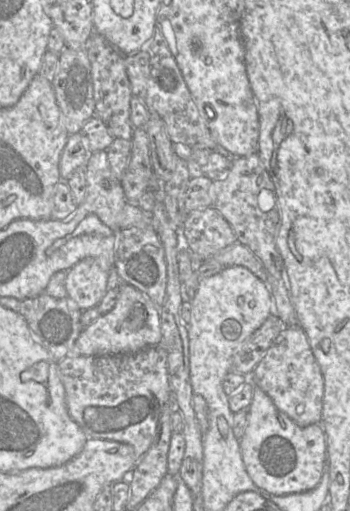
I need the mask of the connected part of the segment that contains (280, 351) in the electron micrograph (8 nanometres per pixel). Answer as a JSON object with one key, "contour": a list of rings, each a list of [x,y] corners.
{"contour":[[[297,324],[282,328],[265,356],[254,368],[250,379],[254,386],[261,388],[271,398],[278,410],[299,426],[321,422],[324,379],[307,335]]]}

